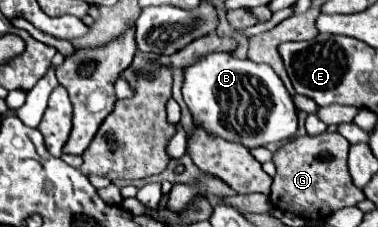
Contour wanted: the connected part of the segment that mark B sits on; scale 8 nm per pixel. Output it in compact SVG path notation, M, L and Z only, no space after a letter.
M211 52L183 68L183 98L193 114L195 124L205 126L209 134L221 136L229 142L239 142L247 148L283 142L293 138L297 132L297 110L291 104L291 94L285 90L281 78L273 72L273 68L253 60L239 60L227 52Z

